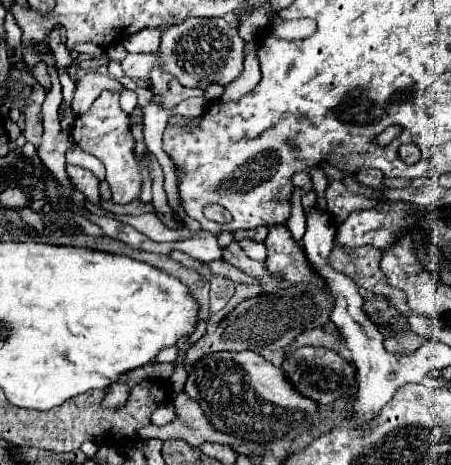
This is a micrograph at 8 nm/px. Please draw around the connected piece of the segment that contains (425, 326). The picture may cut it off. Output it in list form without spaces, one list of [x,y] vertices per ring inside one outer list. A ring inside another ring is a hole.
[[[408,315],[407,317],[408,323],[411,327],[411,330],[424,337],[425,339],[430,339],[431,332],[430,332],[430,323],[431,321],[428,318],[422,316],[414,316]]]

